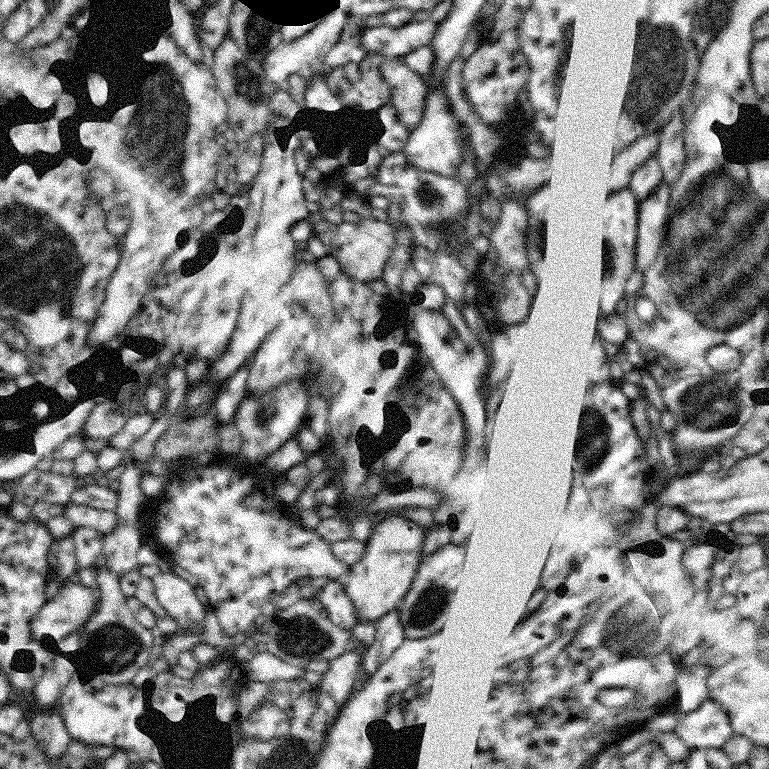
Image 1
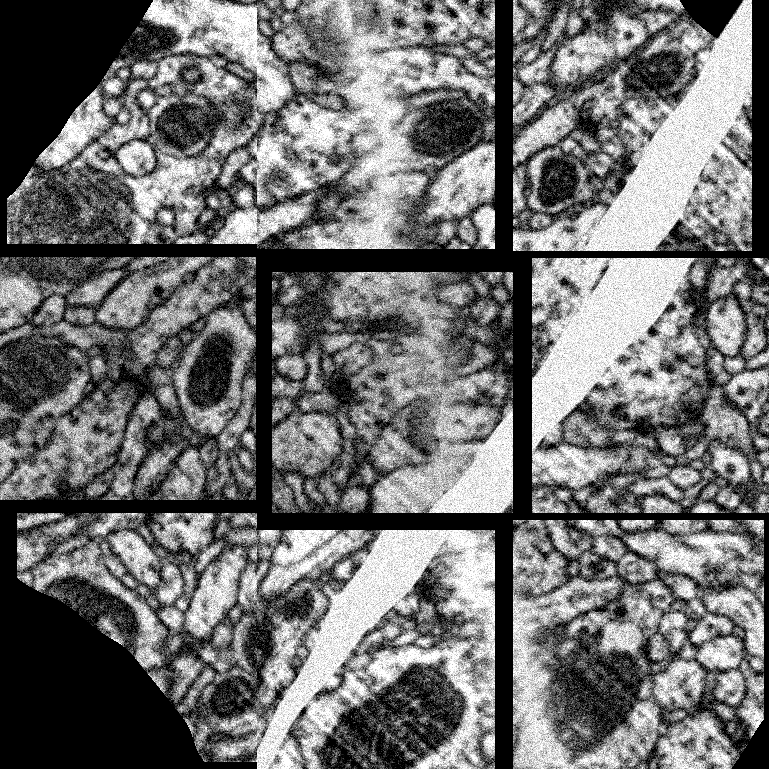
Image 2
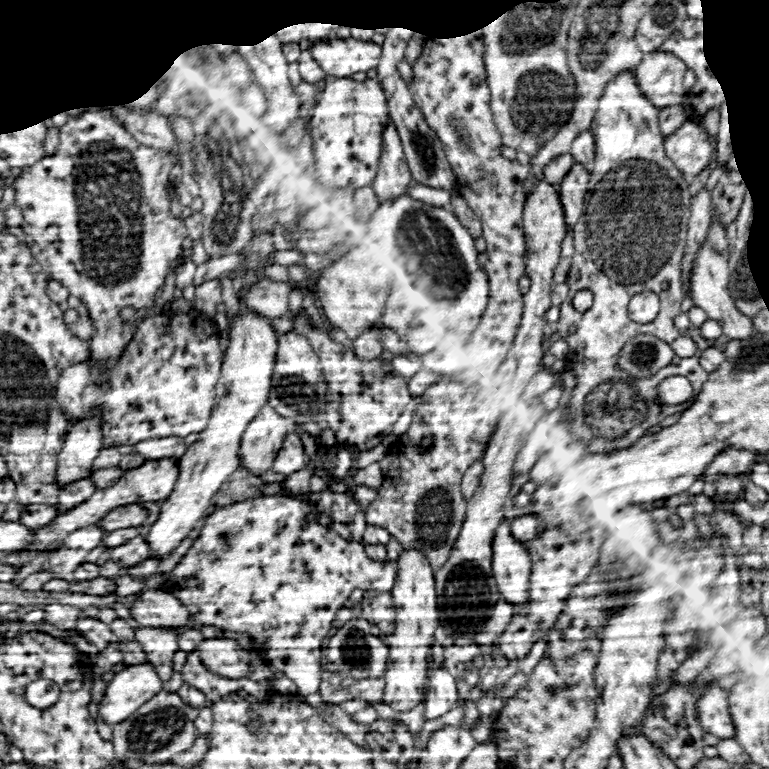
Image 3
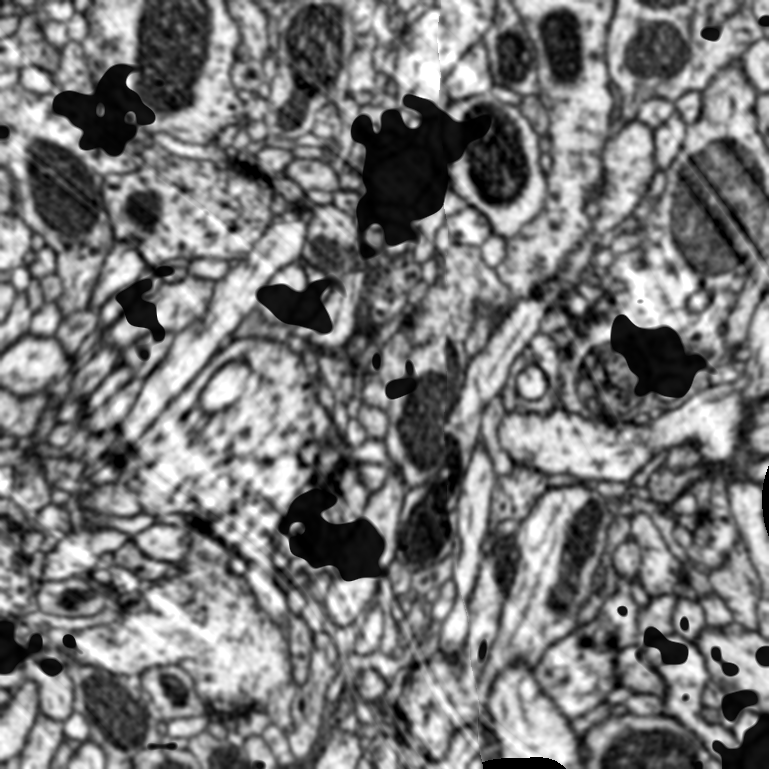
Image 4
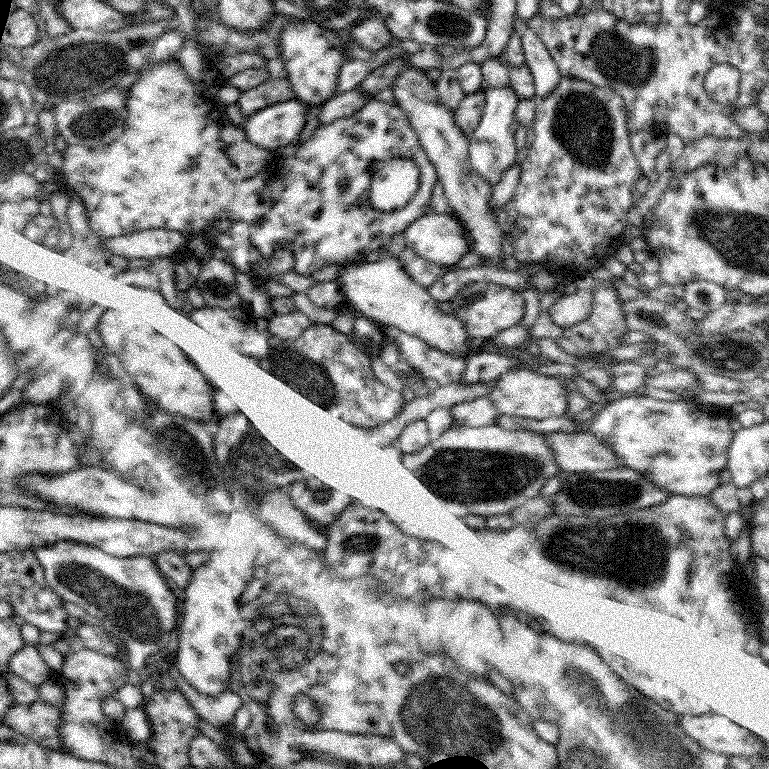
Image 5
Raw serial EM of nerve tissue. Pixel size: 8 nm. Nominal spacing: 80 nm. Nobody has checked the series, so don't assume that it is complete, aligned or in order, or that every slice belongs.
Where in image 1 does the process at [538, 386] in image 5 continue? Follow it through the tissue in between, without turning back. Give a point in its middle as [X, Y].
[361, 247]

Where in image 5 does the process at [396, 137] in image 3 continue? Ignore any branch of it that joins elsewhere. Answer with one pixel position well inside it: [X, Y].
[581, 455]

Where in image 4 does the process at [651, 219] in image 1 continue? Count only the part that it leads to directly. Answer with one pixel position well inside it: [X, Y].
[669, 139]

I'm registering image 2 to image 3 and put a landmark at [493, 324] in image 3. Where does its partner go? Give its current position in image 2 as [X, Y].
[228, 278]

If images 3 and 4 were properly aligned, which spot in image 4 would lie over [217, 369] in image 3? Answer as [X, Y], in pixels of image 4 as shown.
[263, 218]

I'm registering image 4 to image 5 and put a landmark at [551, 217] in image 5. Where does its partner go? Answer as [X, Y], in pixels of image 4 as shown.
[229, 216]

